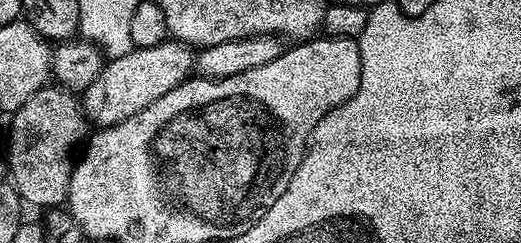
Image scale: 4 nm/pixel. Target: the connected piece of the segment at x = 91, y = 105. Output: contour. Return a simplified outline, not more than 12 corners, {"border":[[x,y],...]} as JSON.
{"border":[[175,41],[108,59],[82,92],[97,128],[166,97],[194,69]]}

